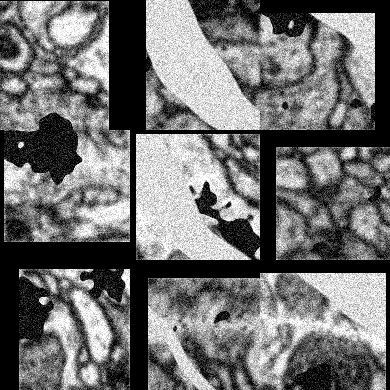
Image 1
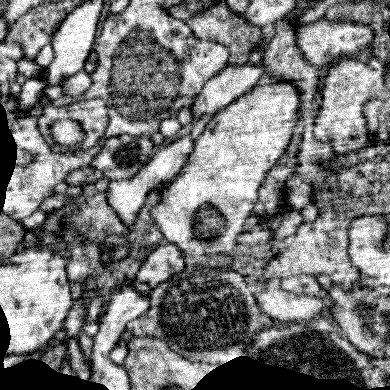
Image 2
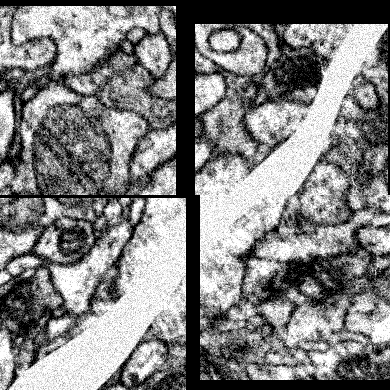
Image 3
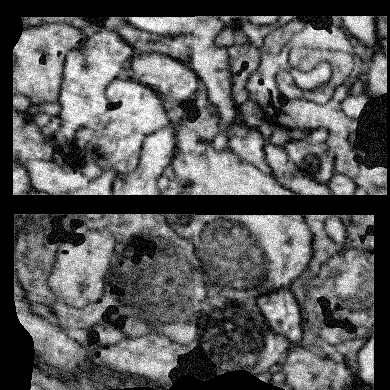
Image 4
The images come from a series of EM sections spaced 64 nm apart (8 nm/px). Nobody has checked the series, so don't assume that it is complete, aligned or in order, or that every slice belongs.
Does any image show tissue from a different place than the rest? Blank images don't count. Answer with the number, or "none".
none

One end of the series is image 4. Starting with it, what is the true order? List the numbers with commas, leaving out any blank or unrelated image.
4, 1, 2, 3

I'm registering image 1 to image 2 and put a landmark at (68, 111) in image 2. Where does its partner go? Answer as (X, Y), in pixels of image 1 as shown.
(69, 5)

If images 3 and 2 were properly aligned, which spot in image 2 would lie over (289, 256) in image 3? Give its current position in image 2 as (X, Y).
(294, 178)

